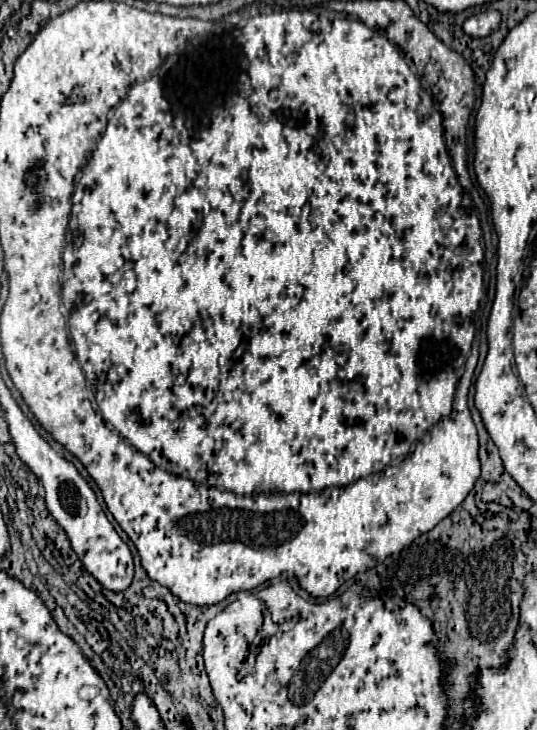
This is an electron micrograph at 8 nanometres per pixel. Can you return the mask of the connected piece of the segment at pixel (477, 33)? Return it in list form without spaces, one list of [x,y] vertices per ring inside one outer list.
[[[486,10],[486,12],[482,12],[482,14],[470,16],[470,18],[464,22],[462,30],[464,30],[464,34],[468,34],[468,36],[484,38],[484,36],[488,36],[492,30],[496,30],[498,24],[500,24],[500,12],[498,12],[498,10]]]

